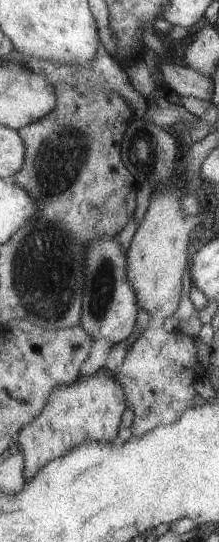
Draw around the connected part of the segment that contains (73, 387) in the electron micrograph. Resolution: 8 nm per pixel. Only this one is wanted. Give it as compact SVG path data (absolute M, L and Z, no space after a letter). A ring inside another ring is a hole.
M95 372L88 377L80 377L74 383L60 385L54 389L50 400L46 401L44 411L38 417L34 417L17 436L26 457L24 478L27 481L34 480L50 461L65 457L84 441L118 444L122 413L126 409L122 383L118 383L114 375L96 374Z

